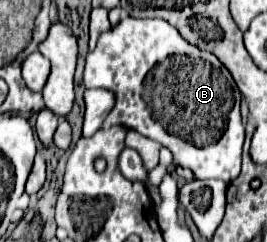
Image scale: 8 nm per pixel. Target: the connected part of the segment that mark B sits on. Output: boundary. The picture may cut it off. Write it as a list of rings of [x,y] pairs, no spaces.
[[[123,18],[111,32],[101,34],[97,48],[89,52],[83,84],[85,88],[107,88],[117,96],[115,108],[105,118],[103,128],[121,124],[141,132],[151,140],[161,142],[173,152],[175,162],[183,168],[191,168],[199,180],[219,178],[231,182],[239,176],[241,148],[245,138],[245,128],[239,112],[241,92],[237,90],[237,84],[233,82],[229,70],[225,70],[215,54],[203,52],[197,46],[185,42],[185,38],[181,38],[177,28],[173,28],[169,22]]]

